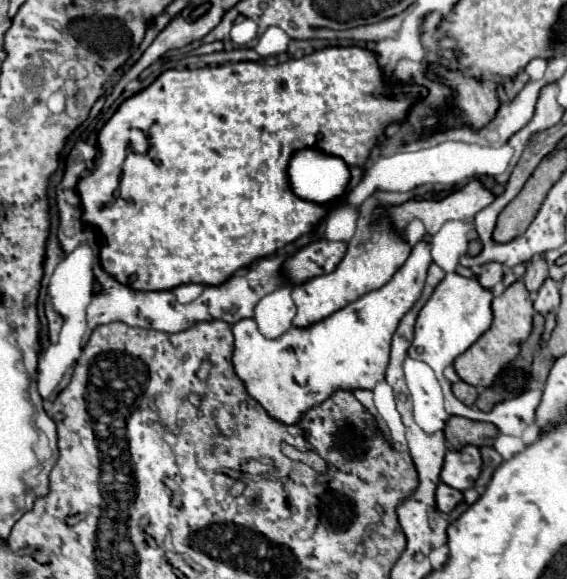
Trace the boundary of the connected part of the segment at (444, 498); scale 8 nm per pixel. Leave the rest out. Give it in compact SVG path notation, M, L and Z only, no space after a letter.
M440 483L436 489L436 507L442 513L450 513L458 503L462 501L462 491L456 491L448 487L446 483Z

